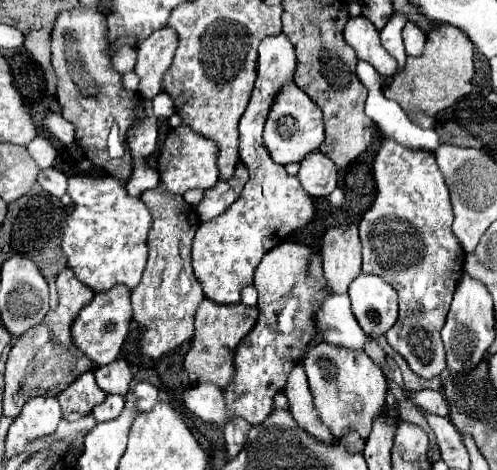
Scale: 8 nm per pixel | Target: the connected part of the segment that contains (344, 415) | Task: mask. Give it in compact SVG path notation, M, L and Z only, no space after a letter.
M321 344L307 352L303 368L309 378L315 410L321 422L331 430L333 438L343 438L349 430L355 430L361 440L367 440L373 420L383 416L385 408L387 378L383 370L367 354L349 354L349 350Z

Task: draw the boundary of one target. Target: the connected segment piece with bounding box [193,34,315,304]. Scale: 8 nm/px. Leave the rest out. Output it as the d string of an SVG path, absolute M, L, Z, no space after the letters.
M285 34L269 36L261 42L257 82L239 128L239 160L249 170L249 182L245 184L239 200L233 202L231 208L215 220L201 222L193 238L195 276L203 288L205 298L217 304L237 304L241 300L241 288L253 284L253 272L259 266L263 254L277 246L289 232L303 228L315 214L313 198L305 194L295 176L289 176L283 166L271 160L263 144L263 126L267 114L279 90L293 82L295 68L295 50Z

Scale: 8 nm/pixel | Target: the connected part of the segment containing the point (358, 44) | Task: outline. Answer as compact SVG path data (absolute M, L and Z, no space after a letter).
M365 16L349 18L343 28L343 36L357 52L357 58L369 62L381 76L393 76L397 72L397 60L381 46L379 30Z

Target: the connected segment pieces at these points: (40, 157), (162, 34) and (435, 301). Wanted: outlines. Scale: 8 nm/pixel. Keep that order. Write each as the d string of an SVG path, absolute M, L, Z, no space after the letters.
M41 136L41 142L35 142L35 140L33 140L33 142L27 146L27 152L29 152L29 156L37 162L39 168L49 168L49 166L53 166L55 156L57 156L55 148L51 146L51 142L49 142L45 136Z
M169 26L153 32L145 42L137 46L139 58L135 64L135 72L139 74L139 94L143 98L153 98L161 92L161 80L167 68L171 66L173 54L177 48L177 34L169 30Z
M385 138L373 164L377 198L361 218L363 272L377 274L399 294L399 320L385 336L409 368L421 378L435 378L445 368L441 328L455 286L463 274L465 252L453 238L451 202L433 152L413 150Z

